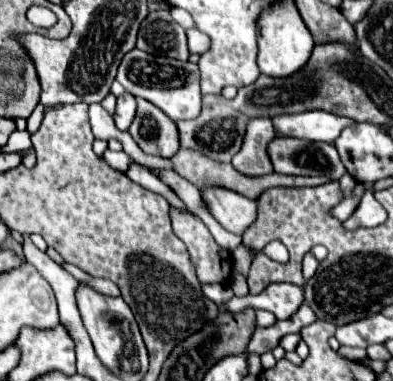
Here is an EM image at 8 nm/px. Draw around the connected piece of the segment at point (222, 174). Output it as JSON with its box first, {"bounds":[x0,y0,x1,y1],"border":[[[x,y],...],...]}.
{"bounds":[171,148,331,198],"border":[[[181,148],[173,158],[171,158],[173,166],[175,166],[175,172],[181,174],[183,178],[187,178],[189,182],[193,182],[195,186],[205,186],[205,184],[217,184],[217,186],[225,186],[225,188],[231,188],[247,198],[257,198],[263,190],[267,188],[273,188],[273,186],[321,186],[325,182],[331,182],[331,178],[325,178],[325,176],[319,176],[319,178],[303,178],[303,176],[283,176],[283,174],[269,174],[269,176],[261,176],[261,178],[247,178],[247,176],[241,176],[231,164],[221,164],[221,162],[215,162],[207,156],[203,156],[201,152],[195,152],[195,150],[187,150],[187,148]]]}

